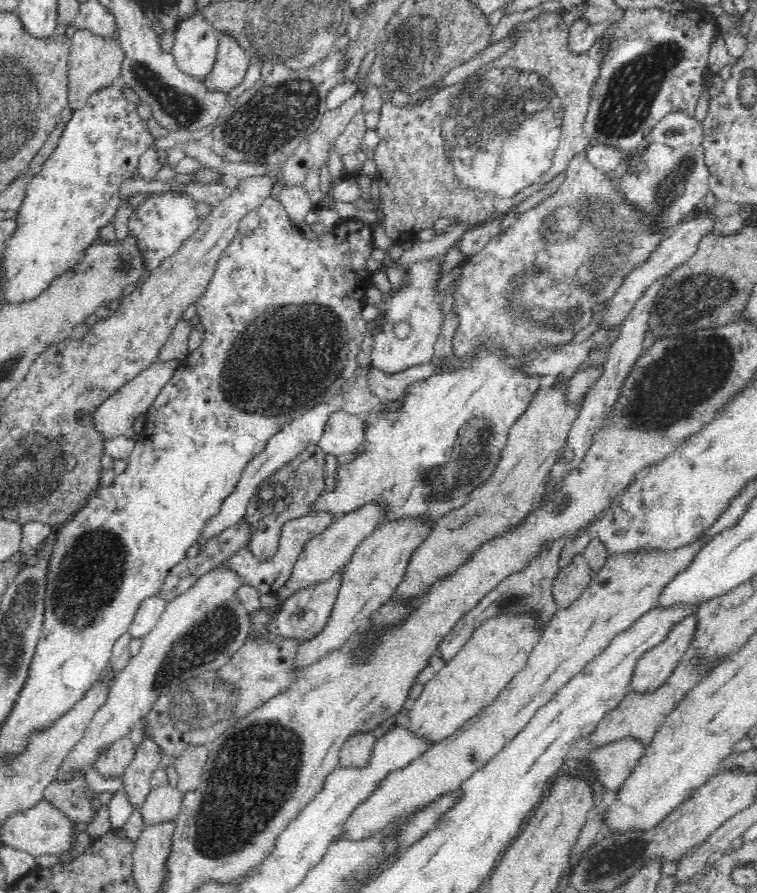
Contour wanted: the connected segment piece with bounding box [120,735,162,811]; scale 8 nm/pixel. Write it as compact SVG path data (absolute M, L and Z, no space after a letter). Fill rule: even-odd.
M145 736L140 746L135 746L135 756L121 776L122 792L132 808L139 808L151 791L150 777L152 771L160 766L161 752L153 742Z

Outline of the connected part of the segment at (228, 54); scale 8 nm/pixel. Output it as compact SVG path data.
M230 33L219 35L217 55L205 79L210 89L218 89L228 93L243 80L250 66L250 56L236 37Z

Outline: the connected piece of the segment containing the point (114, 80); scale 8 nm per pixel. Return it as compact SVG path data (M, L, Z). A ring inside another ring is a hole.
M90 29L76 30L70 36L68 59L68 98L67 106L72 110L80 109L87 98L98 90L119 83L122 64L126 60L126 51L116 35L98 35ZM119 80L119 81L118 81Z

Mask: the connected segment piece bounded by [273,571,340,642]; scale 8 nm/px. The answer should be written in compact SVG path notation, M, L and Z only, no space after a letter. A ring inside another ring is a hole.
M339 572L330 580L293 595L275 617L274 633L286 640L305 641L318 634L332 612L338 594Z

